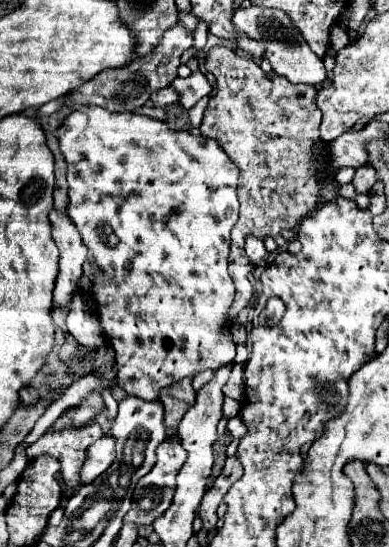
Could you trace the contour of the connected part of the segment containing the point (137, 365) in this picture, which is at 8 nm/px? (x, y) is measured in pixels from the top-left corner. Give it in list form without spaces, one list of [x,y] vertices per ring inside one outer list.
[[[78,106],[66,122],[58,128],[60,150],[68,164],[68,216],[72,224],[78,228],[86,248],[88,248],[88,262],[84,264],[84,274],[80,278],[80,288],[88,290],[98,304],[98,318],[104,330],[108,344],[116,352],[116,366],[118,376],[116,382],[124,388],[130,396],[138,396],[142,400],[156,400],[160,390],[186,378],[194,376],[202,370],[218,370],[230,364],[236,356],[236,346],[232,342],[232,334],[226,328],[226,314],[234,300],[234,284],[228,276],[228,246],[230,246],[230,230],[238,220],[238,168],[230,162],[226,152],[218,146],[216,140],[194,136],[190,132],[176,132],[168,128],[166,122],[132,114],[132,112],[108,112],[106,108],[98,106]]]

